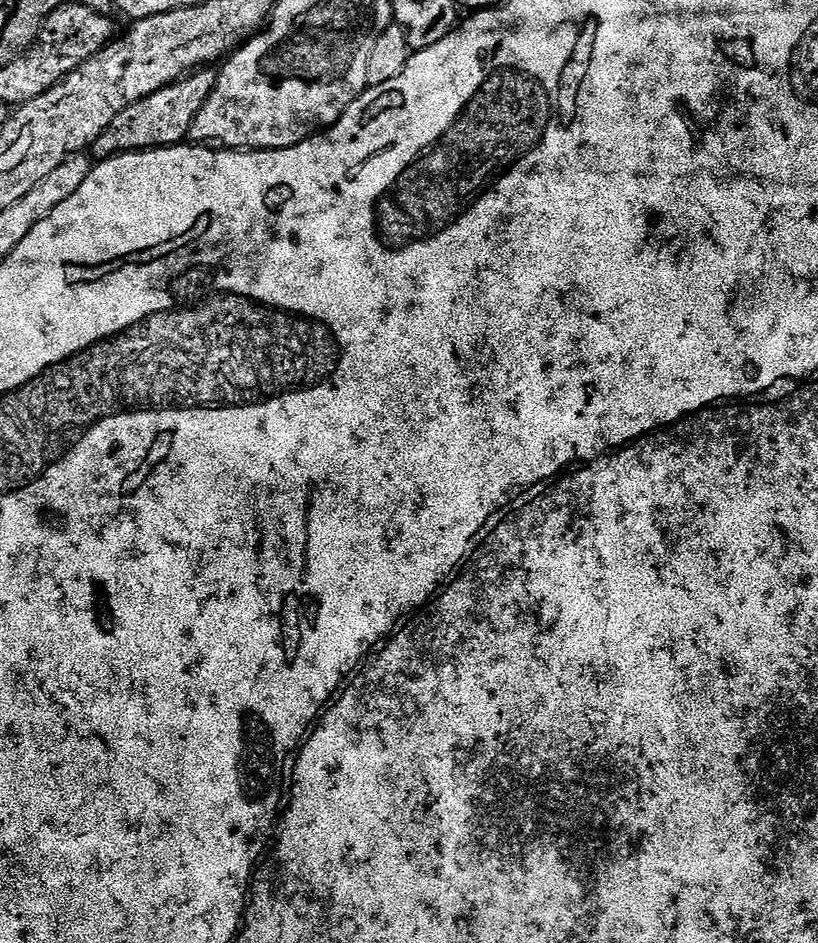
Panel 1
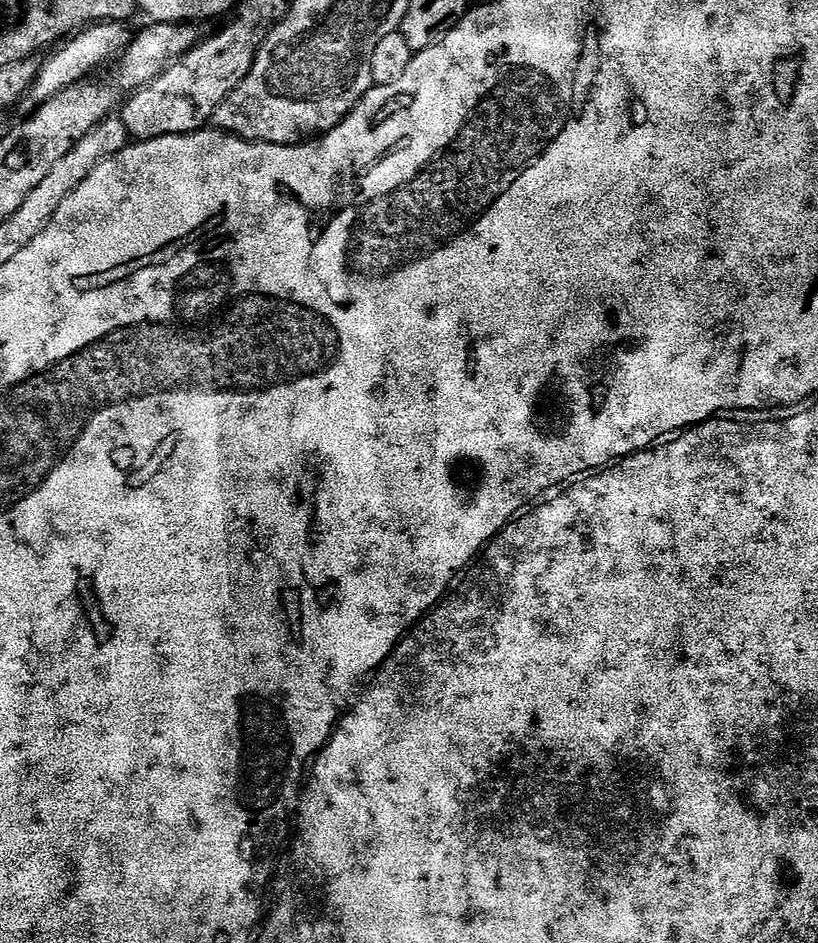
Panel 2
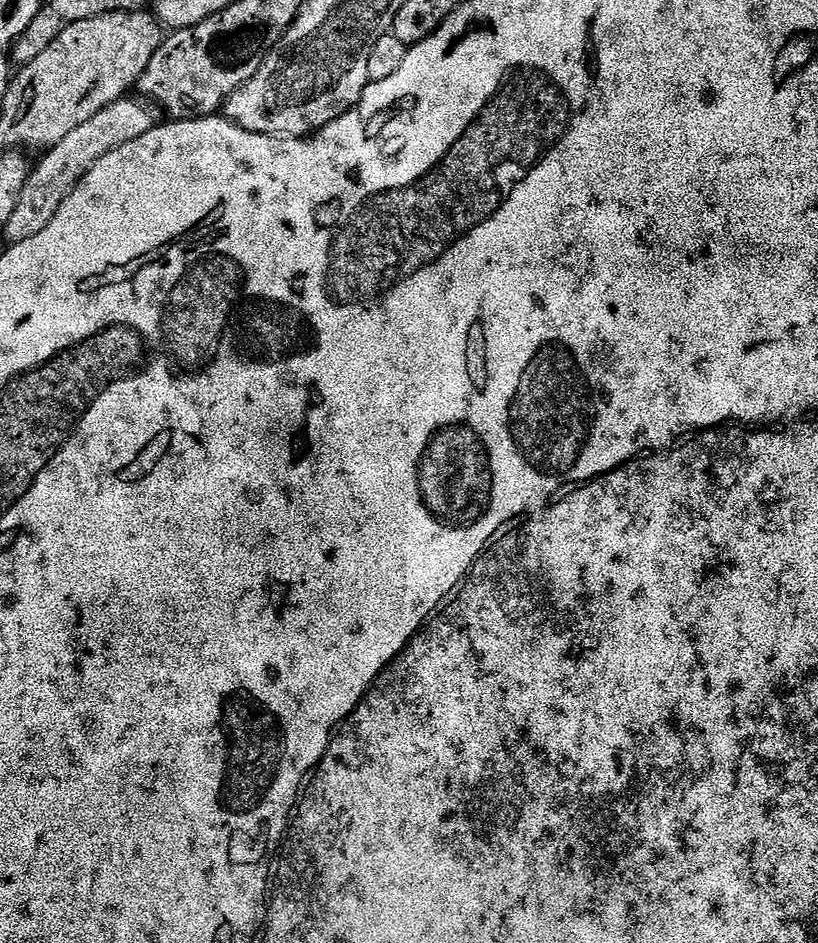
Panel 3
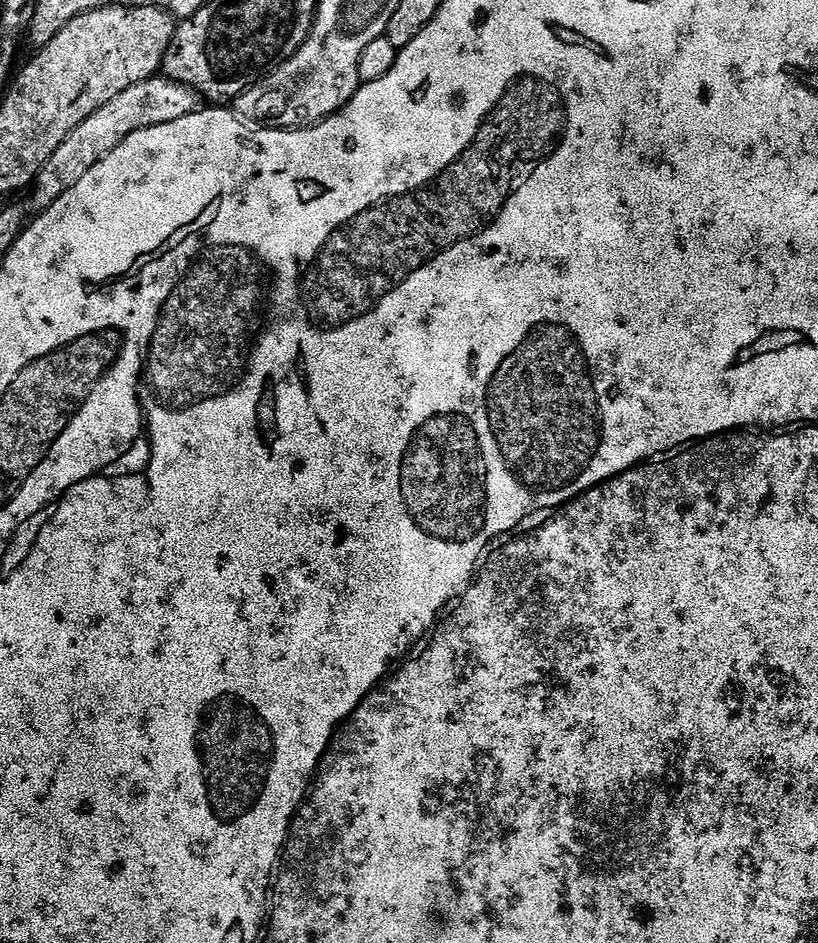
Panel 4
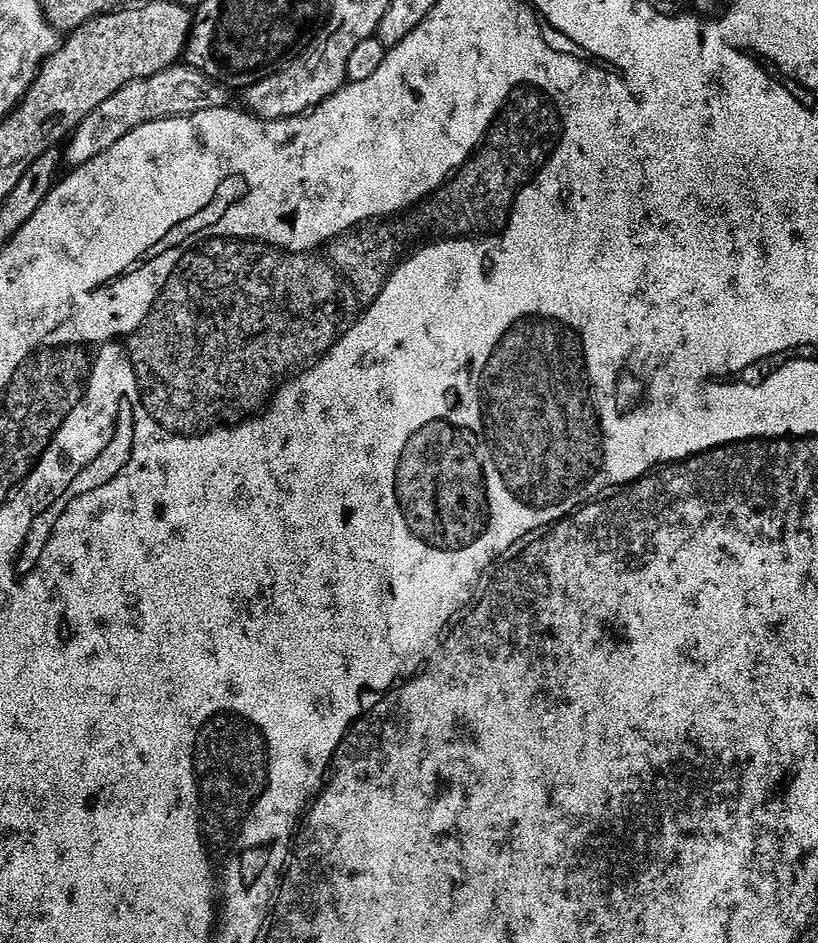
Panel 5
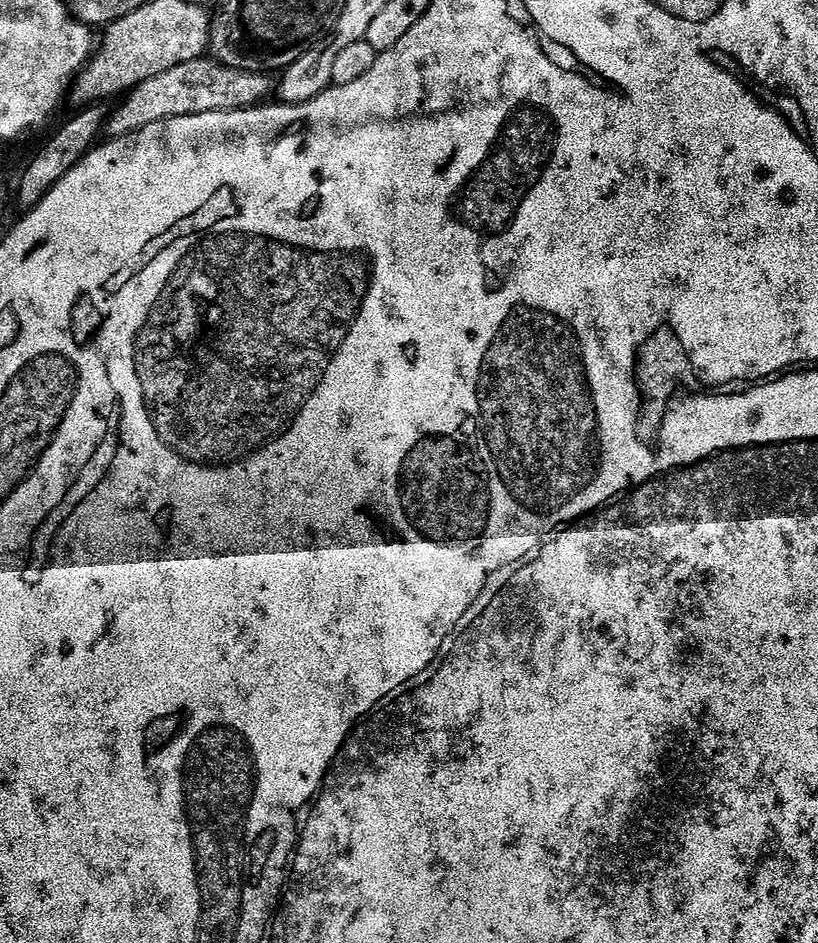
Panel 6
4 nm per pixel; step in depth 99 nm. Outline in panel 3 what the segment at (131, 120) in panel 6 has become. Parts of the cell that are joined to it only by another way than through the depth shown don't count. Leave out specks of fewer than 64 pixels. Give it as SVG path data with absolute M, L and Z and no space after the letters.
M125 98L106 106L106 110L98 110L94 118L82 122L58 146L49 148L39 157L40 165L33 167L28 174L28 181L20 197L16 199L14 214L10 214L10 222L2 229L2 236L8 239L9 245L26 242L26 238L34 238L41 230L46 230L50 218L58 214L62 202L76 188L76 183L84 177L106 154L118 150L118 146L126 146L126 142L134 142L134 138L142 138L158 123L158 112L143 99Z

